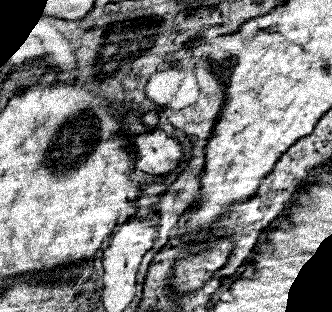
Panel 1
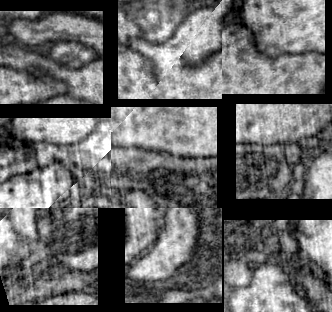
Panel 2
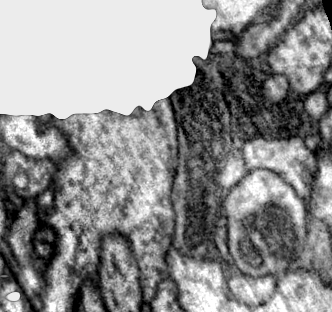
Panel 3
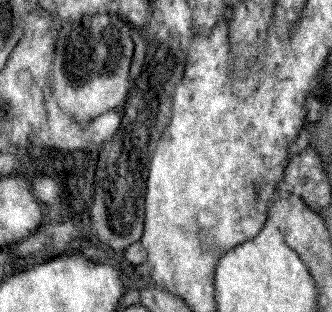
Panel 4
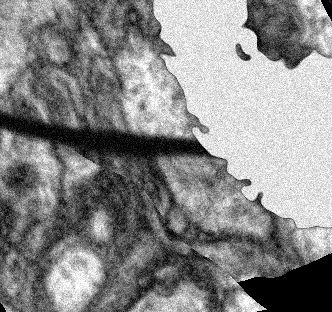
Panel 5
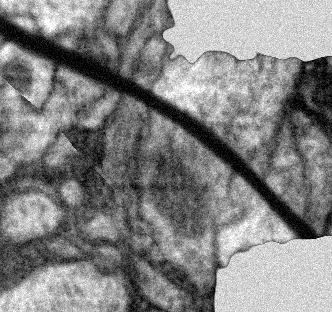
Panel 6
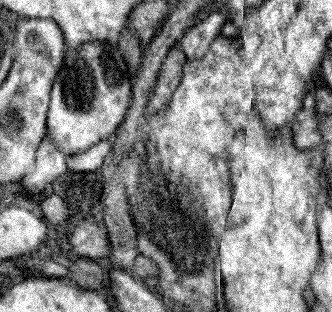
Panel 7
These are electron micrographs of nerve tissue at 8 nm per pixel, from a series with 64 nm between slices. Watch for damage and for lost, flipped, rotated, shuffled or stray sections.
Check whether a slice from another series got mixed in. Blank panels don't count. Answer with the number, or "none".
1

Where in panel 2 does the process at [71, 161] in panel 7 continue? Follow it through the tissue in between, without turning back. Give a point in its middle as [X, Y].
[139, 200]

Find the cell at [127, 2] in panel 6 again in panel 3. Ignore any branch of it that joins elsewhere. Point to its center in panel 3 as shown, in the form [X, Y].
[252, 291]

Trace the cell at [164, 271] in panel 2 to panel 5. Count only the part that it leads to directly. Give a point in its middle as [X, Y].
[80, 170]

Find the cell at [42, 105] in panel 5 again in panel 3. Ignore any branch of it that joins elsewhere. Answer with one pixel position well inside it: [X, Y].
[267, 227]

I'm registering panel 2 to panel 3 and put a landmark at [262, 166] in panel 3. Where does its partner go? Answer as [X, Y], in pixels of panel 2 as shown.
[171, 228]

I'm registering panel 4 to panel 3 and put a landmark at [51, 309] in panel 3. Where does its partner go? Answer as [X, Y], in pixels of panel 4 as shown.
[320, 43]

